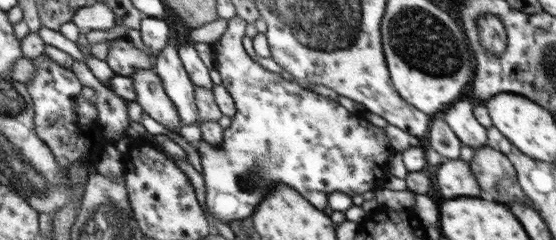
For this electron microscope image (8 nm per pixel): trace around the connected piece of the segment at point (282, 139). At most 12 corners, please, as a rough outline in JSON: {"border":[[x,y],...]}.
{"border":[[211,45],[237,109],[195,143],[205,204],[251,218],[279,184],[317,209],[373,190],[385,130]]}

